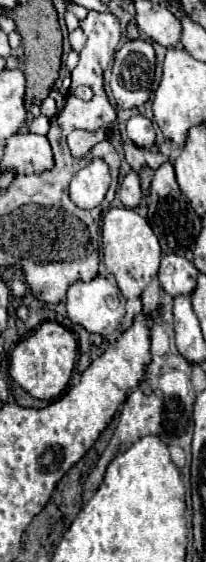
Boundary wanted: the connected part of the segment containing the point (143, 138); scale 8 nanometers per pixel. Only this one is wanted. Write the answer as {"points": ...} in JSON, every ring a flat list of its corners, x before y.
{"points":[[134,115,128,119,126,123,126,135,138,145,138,147,154,147,154,141,156,141,156,127,154,123,144,117,144,115]]}

